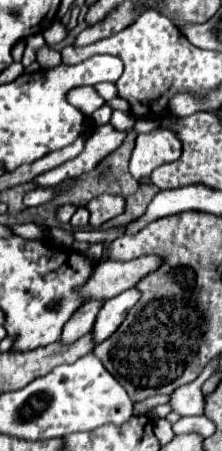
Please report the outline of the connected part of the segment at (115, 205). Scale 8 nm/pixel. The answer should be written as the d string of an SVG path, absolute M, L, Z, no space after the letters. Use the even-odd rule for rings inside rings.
M99 195L99 197L95 197L87 203L87 209L91 213L89 225L99 227L105 221L121 215L123 209L125 209L125 201L119 195Z

